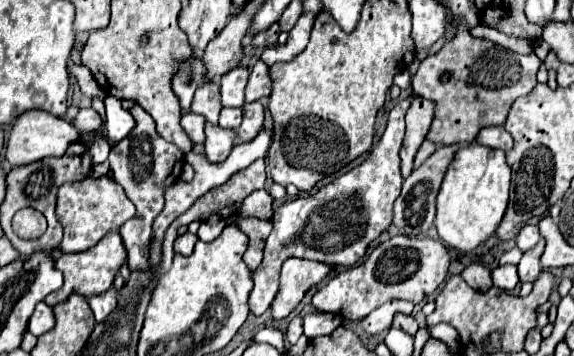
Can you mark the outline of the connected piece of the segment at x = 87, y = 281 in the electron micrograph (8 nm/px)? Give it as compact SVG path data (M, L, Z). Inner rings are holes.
M107 232L105 238L101 238L99 244L95 244L91 250L75 252L75 254L63 254L61 258L57 258L55 266L63 272L65 284L57 292L51 292L45 298L45 302L49 306L55 306L55 304L63 302L71 292L79 292L83 296L95 296L95 294L107 292L113 286L115 274L121 270L125 260L127 260L127 250L123 246L123 238L119 236L119 232Z

